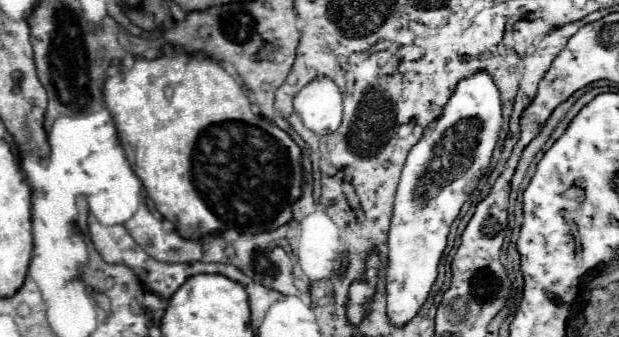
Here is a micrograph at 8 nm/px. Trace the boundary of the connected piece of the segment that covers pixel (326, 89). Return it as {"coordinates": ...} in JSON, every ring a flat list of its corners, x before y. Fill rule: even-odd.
{"coordinates":[[317,76,293,96,293,108,315,134,335,132,343,116,343,94,333,78]]}

